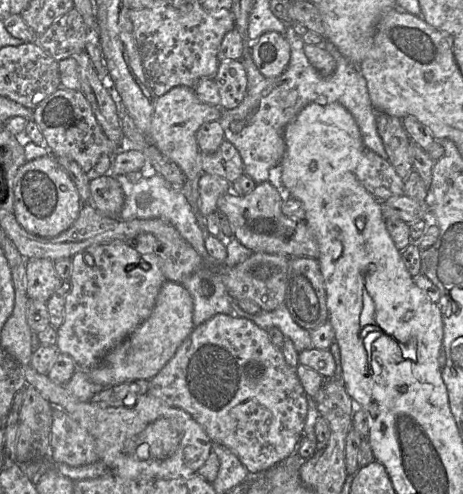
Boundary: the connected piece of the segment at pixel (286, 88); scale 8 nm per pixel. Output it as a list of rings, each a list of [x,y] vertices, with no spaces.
[[[287,25],[284,37],[290,46],[290,60],[285,71],[276,78],[264,77],[256,67],[251,52],[241,58],[247,75],[247,89],[242,103],[230,110],[222,110],[219,122],[224,130],[225,140],[238,150],[244,166],[244,174],[257,184],[275,180],[277,169],[285,154],[284,130],[299,112],[311,103],[327,105],[338,103],[346,108],[355,119],[366,148],[383,159],[388,159],[381,137],[377,132],[376,116],[364,77],[357,66],[351,64],[329,41],[323,39],[321,46],[336,61],[334,73],[321,77],[304,54],[302,36],[298,36]]]

